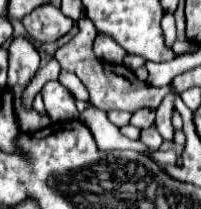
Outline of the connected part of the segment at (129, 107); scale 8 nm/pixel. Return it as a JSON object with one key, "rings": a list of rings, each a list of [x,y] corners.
{"rings":[[[83,16],[77,24],[79,24],[77,36],[73,36],[65,46],[61,46],[55,52],[55,60],[61,64],[63,70],[77,74],[77,78],[89,90],[93,106],[97,106],[99,110],[125,110],[125,112],[131,112],[131,114],[137,112],[139,108],[153,108],[153,110],[159,108],[159,104],[171,92],[171,88],[169,86],[155,88],[147,82],[142,82],[138,80],[133,71],[125,68],[125,66],[121,66],[123,72],[119,74],[119,64],[103,62],[93,54],[93,40],[97,36],[97,30],[93,28],[93,22],[89,22],[89,18]]]}

